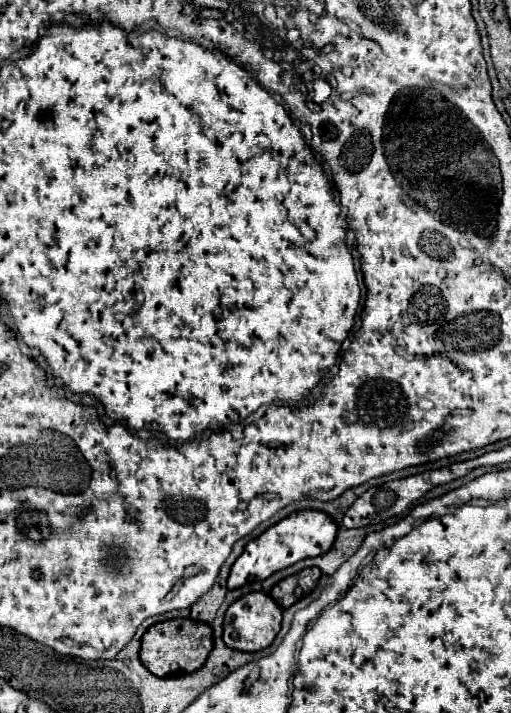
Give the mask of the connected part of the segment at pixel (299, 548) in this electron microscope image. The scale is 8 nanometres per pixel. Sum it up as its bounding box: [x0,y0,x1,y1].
[228,510,338,590]

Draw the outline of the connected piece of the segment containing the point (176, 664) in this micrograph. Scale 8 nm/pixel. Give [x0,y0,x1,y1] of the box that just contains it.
[140,620,212,676]

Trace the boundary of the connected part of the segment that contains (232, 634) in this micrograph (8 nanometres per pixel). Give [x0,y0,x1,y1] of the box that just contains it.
[224,592,282,652]

